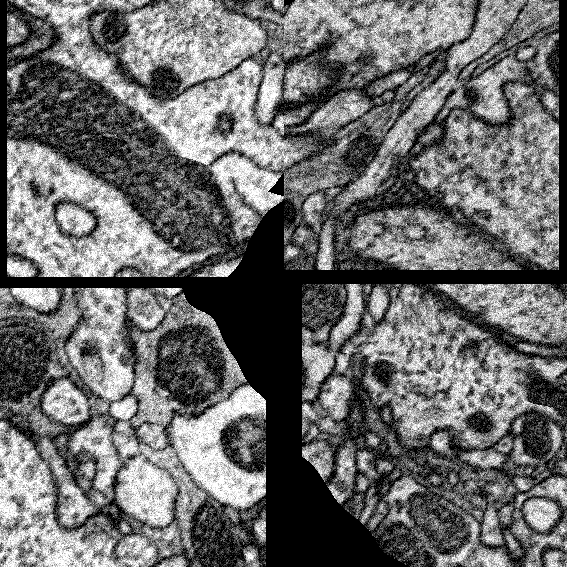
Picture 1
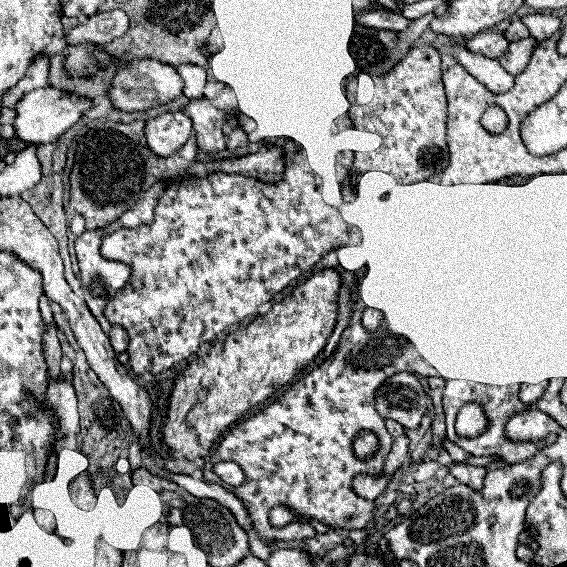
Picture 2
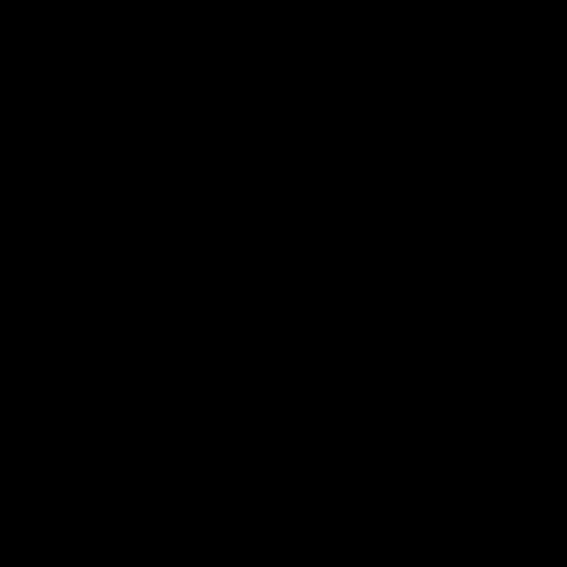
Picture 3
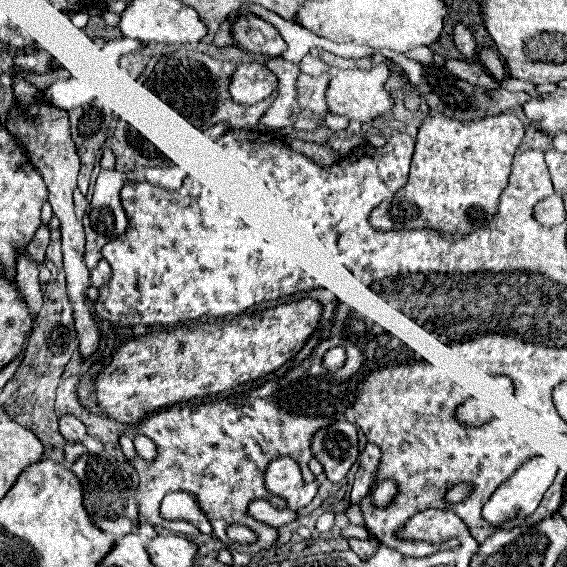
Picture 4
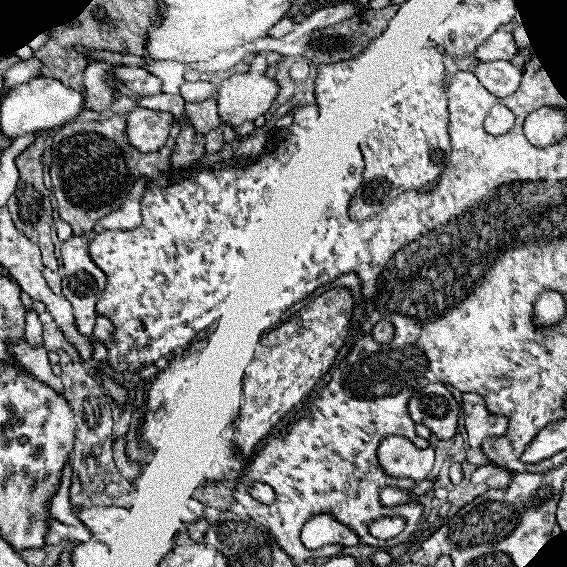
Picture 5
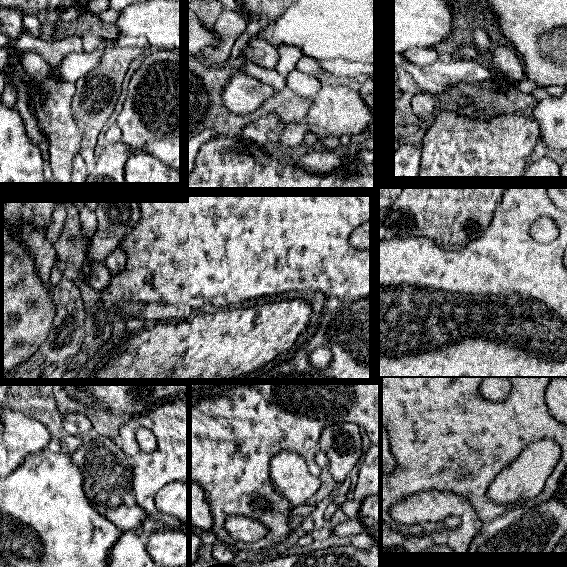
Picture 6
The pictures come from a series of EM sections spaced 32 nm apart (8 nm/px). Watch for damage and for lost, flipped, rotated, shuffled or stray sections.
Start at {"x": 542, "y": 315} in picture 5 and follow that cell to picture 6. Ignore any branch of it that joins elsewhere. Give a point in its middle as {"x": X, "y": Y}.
{"x": 495, "y": 388}

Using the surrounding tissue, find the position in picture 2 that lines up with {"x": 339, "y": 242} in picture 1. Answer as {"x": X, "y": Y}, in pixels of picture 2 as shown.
{"x": 184, "y": 467}

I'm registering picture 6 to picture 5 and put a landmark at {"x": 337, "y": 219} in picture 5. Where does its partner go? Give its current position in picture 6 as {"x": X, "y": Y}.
{"x": 338, "y": 236}

